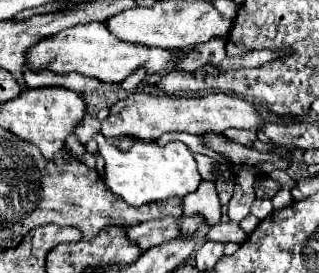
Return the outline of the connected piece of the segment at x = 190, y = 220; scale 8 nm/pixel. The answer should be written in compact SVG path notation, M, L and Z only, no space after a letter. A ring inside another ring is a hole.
M201 215L186 217L180 226L182 237L192 237L203 221Z

